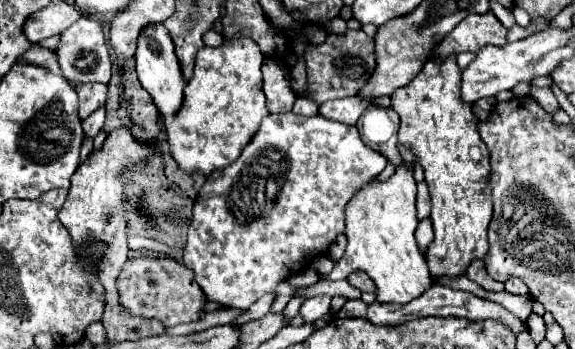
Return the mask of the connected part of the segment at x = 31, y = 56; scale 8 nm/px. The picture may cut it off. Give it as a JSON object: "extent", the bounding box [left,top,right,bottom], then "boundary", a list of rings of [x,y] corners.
{"extent":[19,45,61,75],"boundary":[[[31,45],[31,49],[19,59],[19,61],[27,61],[27,63],[33,63],[33,65],[39,65],[39,67],[45,67],[45,69],[51,69],[53,73],[61,75],[59,71],[59,65],[57,65],[57,57],[51,49],[43,49],[39,45]]]}

